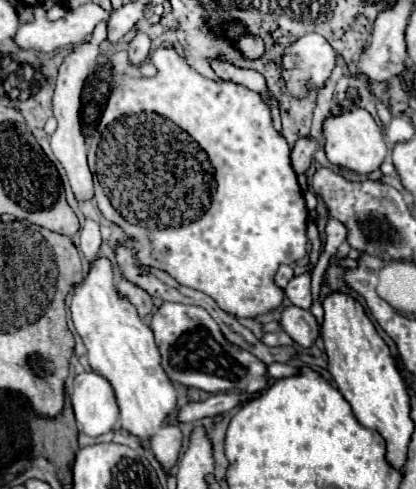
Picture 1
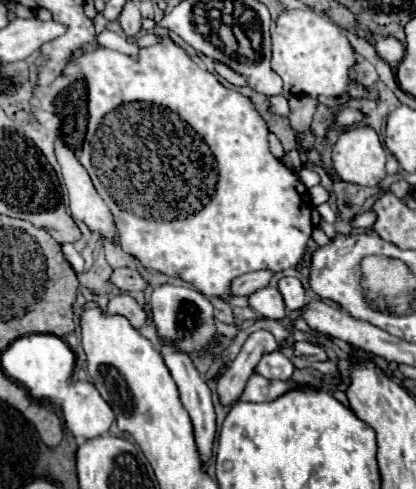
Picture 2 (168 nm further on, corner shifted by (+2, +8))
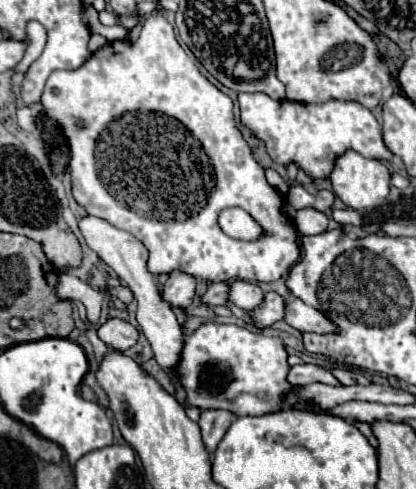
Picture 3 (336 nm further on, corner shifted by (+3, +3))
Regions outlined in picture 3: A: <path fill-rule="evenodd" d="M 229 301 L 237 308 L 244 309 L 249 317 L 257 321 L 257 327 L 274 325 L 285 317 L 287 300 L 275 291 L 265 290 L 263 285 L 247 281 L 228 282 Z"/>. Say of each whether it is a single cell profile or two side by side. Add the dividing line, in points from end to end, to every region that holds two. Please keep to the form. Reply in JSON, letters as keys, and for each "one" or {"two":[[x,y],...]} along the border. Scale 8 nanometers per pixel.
{"A":{"two":[[265,290],[260,305],[247,313]]}}

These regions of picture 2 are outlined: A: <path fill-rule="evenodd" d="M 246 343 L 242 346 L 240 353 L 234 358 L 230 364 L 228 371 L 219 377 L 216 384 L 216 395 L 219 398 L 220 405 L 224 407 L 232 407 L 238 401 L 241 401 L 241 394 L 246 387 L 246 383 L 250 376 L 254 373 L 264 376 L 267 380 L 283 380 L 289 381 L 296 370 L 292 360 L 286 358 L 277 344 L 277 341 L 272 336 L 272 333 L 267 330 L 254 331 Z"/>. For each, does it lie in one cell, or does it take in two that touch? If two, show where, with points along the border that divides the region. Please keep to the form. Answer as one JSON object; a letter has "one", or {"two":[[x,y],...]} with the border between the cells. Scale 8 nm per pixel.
{"A":{"two":[[279,350],[266,353],[255,366],[255,372]]}}

